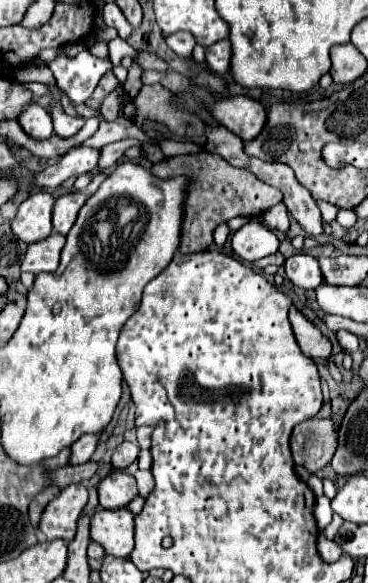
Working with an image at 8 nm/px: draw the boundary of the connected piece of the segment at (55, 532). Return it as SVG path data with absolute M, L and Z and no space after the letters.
M71 484L61 490L61 494L47 504L41 516L41 532L47 540L63 538L71 542L75 536L77 520L87 504L87 488L83 484Z

